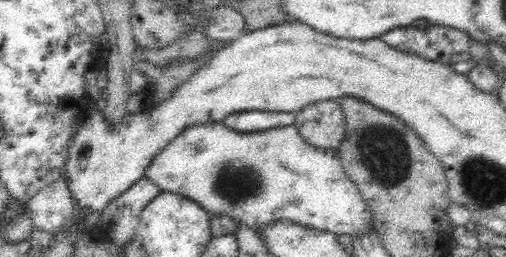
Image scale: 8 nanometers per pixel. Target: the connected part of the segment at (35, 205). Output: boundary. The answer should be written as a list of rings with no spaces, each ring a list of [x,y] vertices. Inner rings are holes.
[[[55,181],[27,202],[27,211],[35,229],[53,234],[71,229],[73,203],[68,185],[64,181]]]

